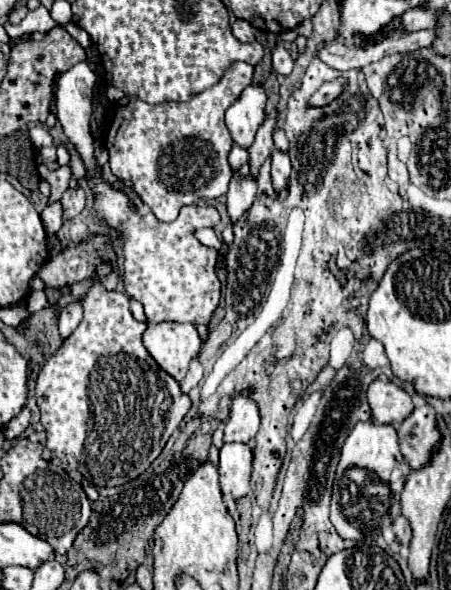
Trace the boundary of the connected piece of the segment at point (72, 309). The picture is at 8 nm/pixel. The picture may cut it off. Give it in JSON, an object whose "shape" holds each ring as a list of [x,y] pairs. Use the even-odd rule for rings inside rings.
{"shape":[[[80,301],[70,303],[68,307],[62,309],[62,315],[58,319],[58,331],[60,331],[60,339],[68,339],[68,335],[72,335],[72,331],[78,327],[82,319],[82,305]]]}

